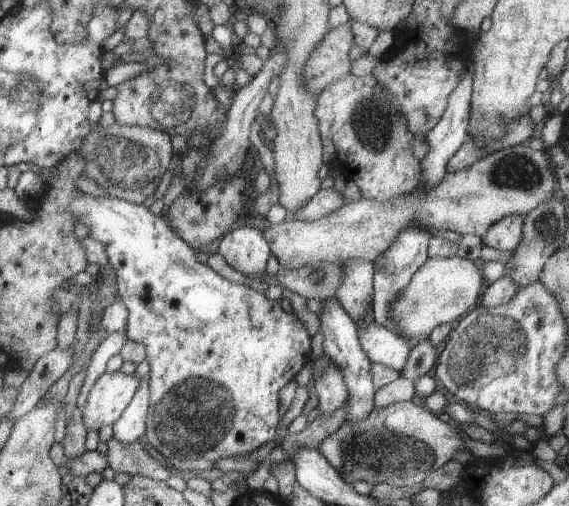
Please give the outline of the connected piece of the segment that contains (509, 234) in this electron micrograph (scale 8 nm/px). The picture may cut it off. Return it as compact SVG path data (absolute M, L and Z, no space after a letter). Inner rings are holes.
M516 214L506 216L489 227L488 234L483 235L482 244L500 251L514 252L520 246L523 228L523 216Z

